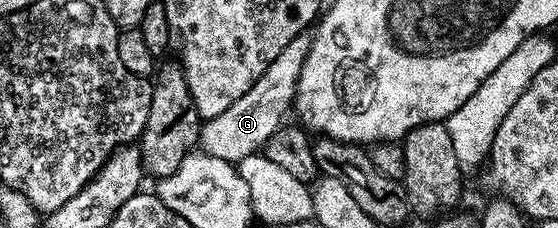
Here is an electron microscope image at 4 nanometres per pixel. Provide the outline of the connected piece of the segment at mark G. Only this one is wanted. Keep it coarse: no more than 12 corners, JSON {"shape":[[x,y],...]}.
{"shape":[[313,38],[291,39],[200,148],[240,163],[282,128]]}

